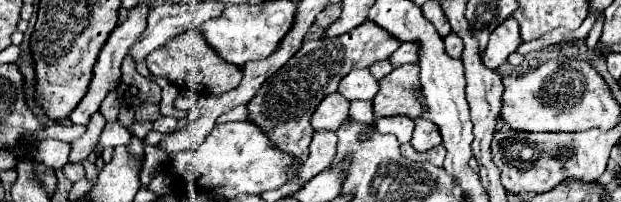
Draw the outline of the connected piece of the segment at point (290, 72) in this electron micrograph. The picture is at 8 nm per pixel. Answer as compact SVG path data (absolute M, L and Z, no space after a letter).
M364 21L362 25L354 27L354 31L334 39L306 41L280 71L266 79L266 83L258 89L258 95L254 95L254 99L248 103L250 121L266 131L282 151L296 155L300 161L306 161L308 145L314 133L310 125L310 115L314 113L314 107L328 93L336 91L342 77L348 75L352 69L370 67L372 63L390 57L398 47L400 41L396 37L370 21Z

